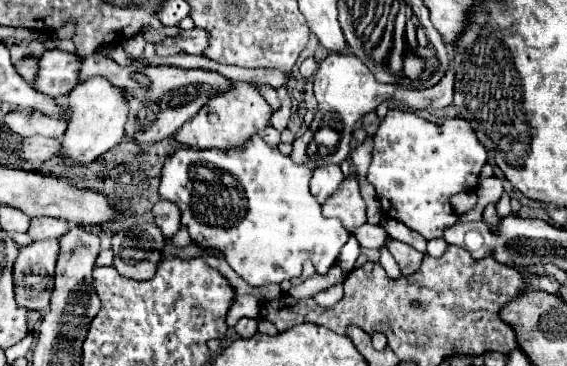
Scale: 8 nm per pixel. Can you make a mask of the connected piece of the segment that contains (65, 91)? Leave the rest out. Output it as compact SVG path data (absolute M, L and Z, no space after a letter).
M46 50L40 58L40 70L34 88L56 98L64 100L78 86L82 58L64 50Z

